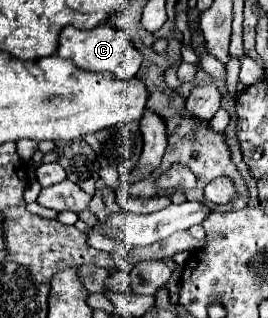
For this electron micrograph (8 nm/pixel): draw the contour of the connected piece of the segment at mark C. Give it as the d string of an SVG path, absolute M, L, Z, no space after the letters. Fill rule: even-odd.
M71 25L65 27L59 37L57 55L63 59L71 59L83 71L113 73L115 77L119 77L123 81L133 79L139 71L141 61L143 61L141 53L135 49L135 45L129 41L129 37L121 29L113 29L109 25L99 25L93 31L79 31Z

